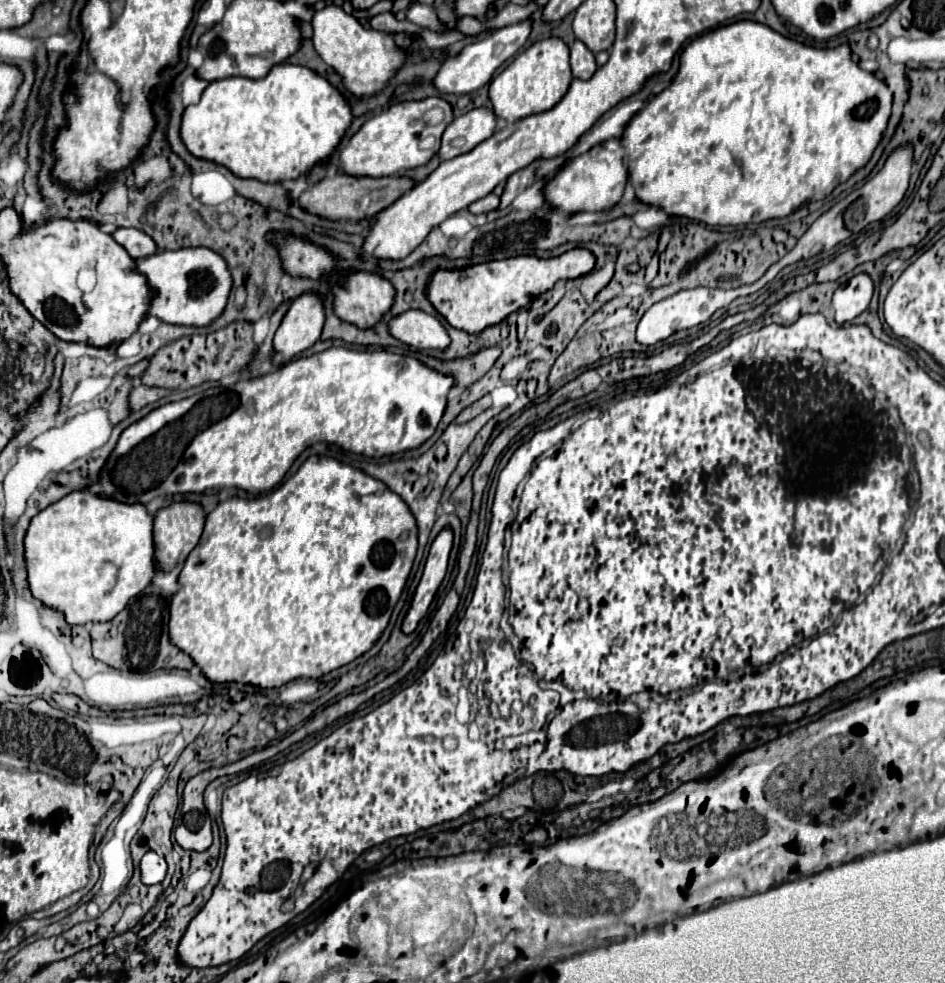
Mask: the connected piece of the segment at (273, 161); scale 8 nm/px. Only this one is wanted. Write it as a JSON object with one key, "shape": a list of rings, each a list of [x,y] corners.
{"shape":[[[278,64],[264,78],[222,78],[206,86],[198,104],[190,104],[182,114],[180,138],[186,150],[220,166],[226,166],[238,178],[256,178],[262,182],[294,180],[328,158],[350,128],[352,114],[346,98],[330,82],[304,66]]]}

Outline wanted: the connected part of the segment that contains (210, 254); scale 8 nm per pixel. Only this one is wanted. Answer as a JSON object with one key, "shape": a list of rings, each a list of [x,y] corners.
{"shape":[[[180,248],[156,252],[154,256],[146,256],[146,260],[136,260],[136,270],[146,276],[152,290],[148,312],[166,324],[208,326],[226,308],[232,278],[224,258],[214,250]]]}

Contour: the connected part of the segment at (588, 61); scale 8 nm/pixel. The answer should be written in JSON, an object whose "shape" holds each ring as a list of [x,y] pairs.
{"shape":[[[576,40],[574,46],[570,48],[570,66],[574,78],[580,80],[590,80],[590,76],[594,76],[594,72],[598,70],[594,62],[594,54],[580,40]]]}

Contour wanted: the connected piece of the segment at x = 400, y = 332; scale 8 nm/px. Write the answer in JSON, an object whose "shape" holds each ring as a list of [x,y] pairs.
{"shape":[[[410,310],[390,322],[390,334],[418,350],[446,350],[450,336],[446,328],[422,310]]]}

